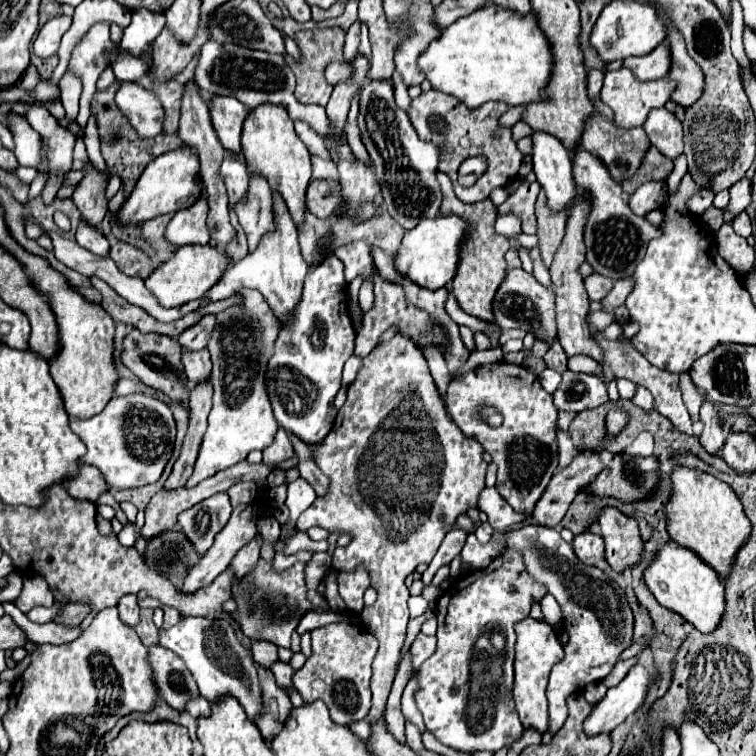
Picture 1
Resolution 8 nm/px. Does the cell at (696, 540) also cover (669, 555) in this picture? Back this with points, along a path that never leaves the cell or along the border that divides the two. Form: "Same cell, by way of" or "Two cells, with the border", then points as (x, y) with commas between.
Two cells, with the border (671, 541), (677, 542), (678, 546), (682, 546), (682, 548), (690, 550), (691, 553), (697, 554), (702, 562), (705, 562), (718, 574)

